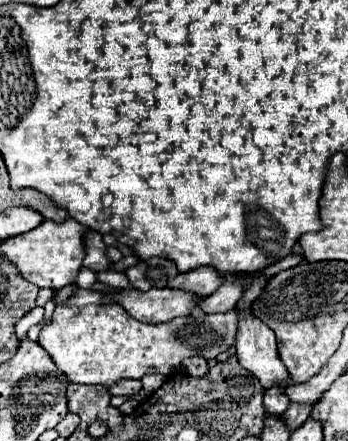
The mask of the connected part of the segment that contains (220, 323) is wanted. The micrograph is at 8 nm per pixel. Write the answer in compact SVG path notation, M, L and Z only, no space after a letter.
M74 289L74 293L62 301L56 303L52 323L46 325L40 331L38 343L40 347L52 357L56 367L66 373L68 381L72 383L84 383L84 385L114 385L118 379L140 379L150 373L162 373L170 375L172 369L180 367L184 357L202 355L206 359L214 359L216 355L228 351L230 345L234 345L234 333L236 333L236 313L234 309L222 315L206 315L204 325L198 323L194 317L178 317L166 323L142 323L126 313L122 305L118 303L104 303L102 291L92 289Z

